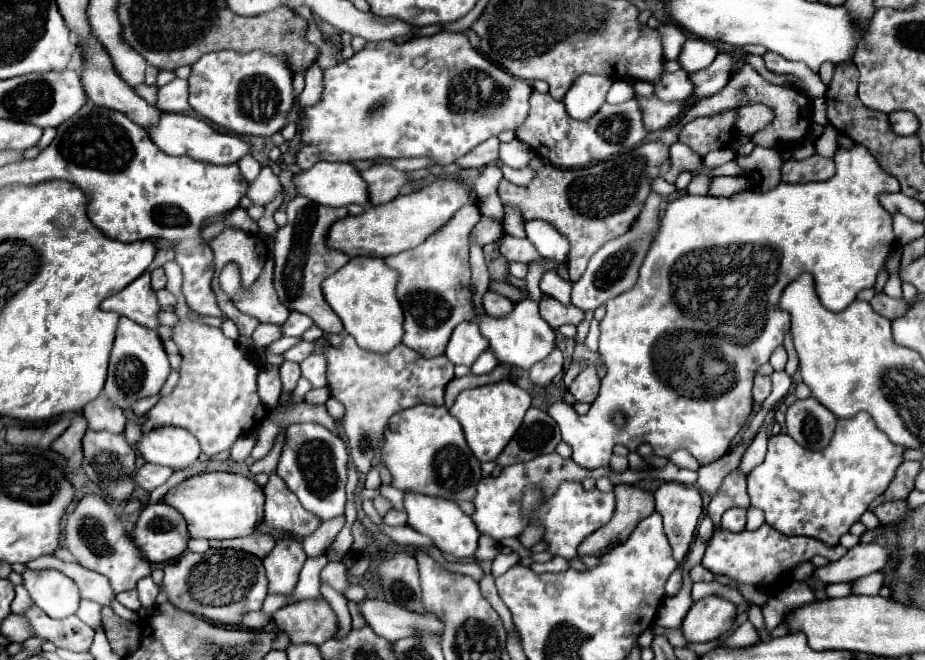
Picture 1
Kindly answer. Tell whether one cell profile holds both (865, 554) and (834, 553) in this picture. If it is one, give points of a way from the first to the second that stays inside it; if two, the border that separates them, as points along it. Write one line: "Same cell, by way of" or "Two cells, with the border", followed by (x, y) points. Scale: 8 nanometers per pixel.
Two cells, with the border (829, 562), (839, 561), (842, 557), (844, 557), (844, 555), (846, 555), (847, 550)

